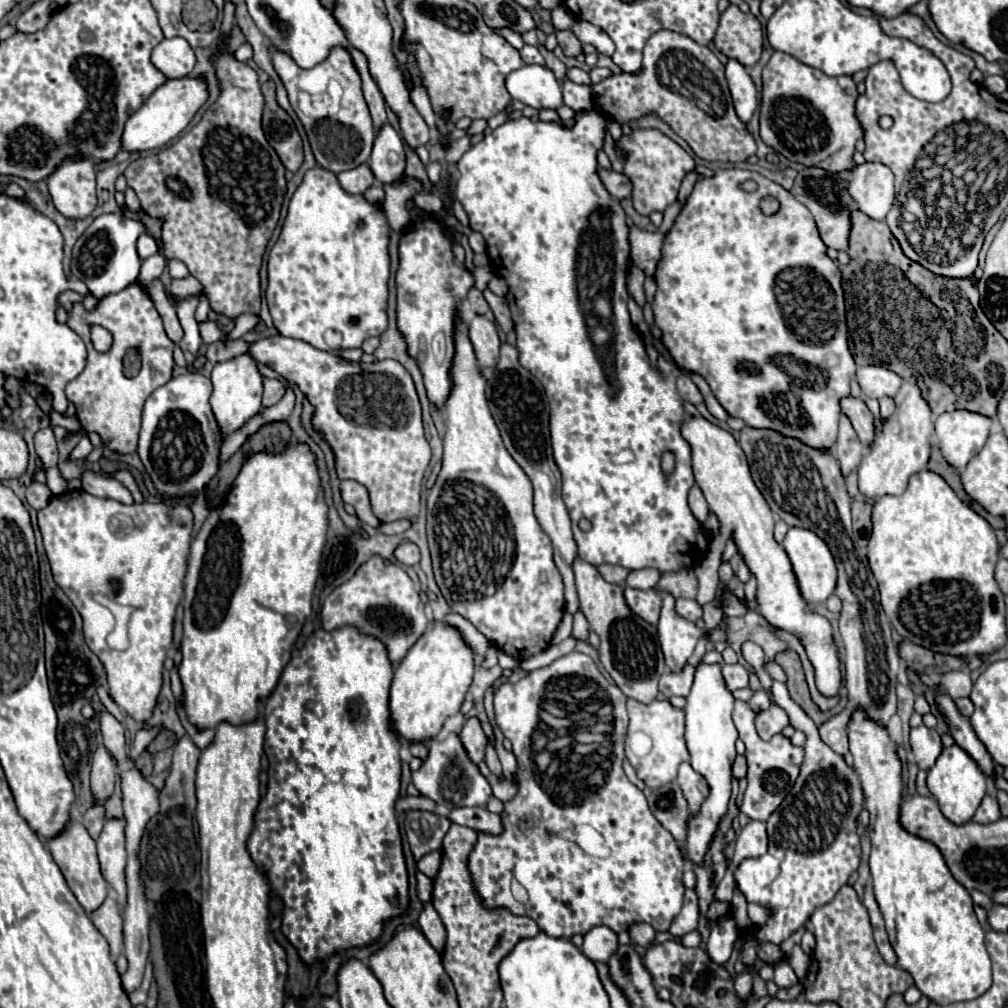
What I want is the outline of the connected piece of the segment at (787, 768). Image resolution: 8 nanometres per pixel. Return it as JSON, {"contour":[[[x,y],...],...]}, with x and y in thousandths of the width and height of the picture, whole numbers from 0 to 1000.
{"contour":[[[729,694],[729,704],[727,704],[727,716],[731,720],[733,732],[739,736],[739,750],[741,750],[741,784],[737,790],[735,806],[743,810],[745,813],[755,813],[759,815],[763,808],[777,796],[777,792],[783,788],[787,782],[791,770],[793,770],[793,760],[797,756],[797,742],[787,740],[785,734],[777,728],[769,728],[763,736],[755,734],[751,724],[749,724],[749,712],[751,708],[743,702],[741,696]]]}

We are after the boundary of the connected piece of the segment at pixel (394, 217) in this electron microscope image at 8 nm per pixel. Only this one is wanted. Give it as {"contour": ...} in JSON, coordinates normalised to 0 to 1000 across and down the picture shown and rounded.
{"contour":[[[402,175],[394,185],[382,183],[382,200],[380,200],[380,210],[390,226],[390,230],[398,232],[406,220],[402,220],[402,200],[418,190],[418,183],[413,178]]]}

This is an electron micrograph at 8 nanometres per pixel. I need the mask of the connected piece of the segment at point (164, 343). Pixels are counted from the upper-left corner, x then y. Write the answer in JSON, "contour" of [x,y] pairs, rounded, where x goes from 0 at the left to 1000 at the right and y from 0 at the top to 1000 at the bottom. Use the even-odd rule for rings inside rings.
{"contour":[[[136,278],[116,292],[102,294],[96,304],[86,310],[80,300],[74,300],[68,308],[66,323],[76,329],[86,341],[86,361],[82,369],[68,379],[64,385],[66,395],[76,405],[76,415],[86,429],[96,429],[102,438],[116,448],[130,450],[136,446],[138,425],[140,425],[140,407],[148,391],[168,379],[172,367],[172,345],[174,341],[166,335],[158,310],[154,308],[152,298],[148,296],[142,282]],[[88,321],[98,321],[110,329],[112,341],[108,349],[92,349]],[[132,347],[138,351],[140,363],[136,373],[124,373],[124,353]]]}

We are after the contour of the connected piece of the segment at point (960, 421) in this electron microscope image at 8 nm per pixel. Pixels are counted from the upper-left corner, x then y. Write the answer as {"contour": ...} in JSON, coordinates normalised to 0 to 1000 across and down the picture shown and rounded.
{"contour":[[[945,407],[928,417],[928,431],[936,454],[951,468],[975,444],[983,425],[983,415],[961,407]]]}

